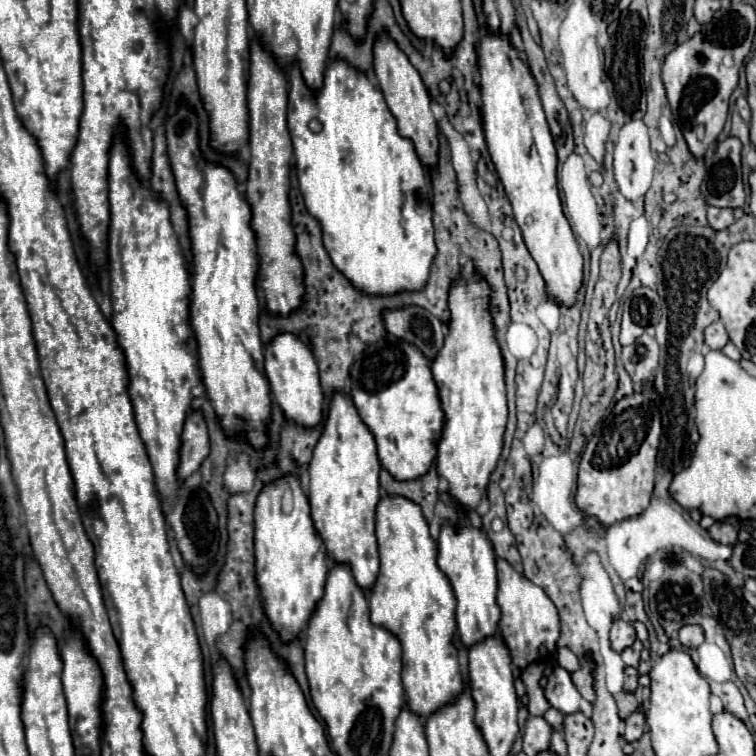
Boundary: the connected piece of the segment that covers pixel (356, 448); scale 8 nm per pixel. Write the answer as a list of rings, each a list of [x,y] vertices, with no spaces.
[[[343,393],[333,395],[329,417],[309,463],[309,505],[313,525],[325,543],[327,557],[349,565],[357,585],[371,589],[379,573],[375,539],[375,507],[379,501],[379,459],[371,431],[365,427],[353,401]]]

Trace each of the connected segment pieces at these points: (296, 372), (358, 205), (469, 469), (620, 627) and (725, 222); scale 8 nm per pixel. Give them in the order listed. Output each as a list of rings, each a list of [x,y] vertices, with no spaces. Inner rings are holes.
[[[291,333],[277,335],[265,347],[265,373],[271,385],[271,393],[285,417],[301,427],[317,427],[323,421],[323,391],[319,385],[319,371],[313,353],[305,347],[301,339]]]
[[[335,59],[335,61],[329,63],[329,67],[325,71],[323,89],[315,95],[315,93],[311,93],[305,87],[305,83],[301,79],[301,73],[299,73],[299,67],[293,65],[293,69],[289,73],[289,117],[287,117],[287,121],[289,121],[291,141],[293,141],[293,149],[295,149],[295,165],[297,165],[297,175],[299,175],[299,189],[303,193],[305,207],[321,223],[321,229],[323,229],[323,245],[325,245],[325,249],[327,249],[333,265],[351,281],[353,287],[357,287],[357,291],[365,291],[367,295],[395,295],[395,293],[403,293],[403,291],[423,291],[425,285],[427,285],[427,281],[429,281],[429,269],[431,269],[433,257],[437,253],[435,241],[433,241],[433,223],[431,223],[431,183],[425,181],[427,179],[427,171],[421,165],[421,161],[417,159],[417,155],[413,151],[413,143],[397,133],[397,121],[393,119],[393,115],[391,115],[391,111],[389,111],[389,107],[387,107],[381,91],[365,75],[361,75],[359,71],[353,71],[351,65],[347,65],[341,59]],[[313,119],[319,119],[321,121],[321,131],[319,133],[313,133],[309,129],[309,123]],[[411,189],[415,189],[415,213],[403,213],[401,215],[403,203],[407,199],[407,191],[411,191]]]
[[[475,273],[469,285],[463,279],[457,279],[451,287],[449,311],[449,333],[431,365],[441,409],[445,413],[435,467],[437,475],[447,479],[453,501],[463,509],[475,509],[501,455],[507,423],[503,357],[495,341],[495,329],[489,315],[489,285],[485,279]]]
[[[617,619],[615,623],[613,623],[613,627],[611,627],[611,647],[615,649],[615,651],[623,651],[625,647],[629,647],[633,641],[635,641],[637,637],[635,637],[635,629],[633,629],[633,625],[631,623],[627,623],[627,621],[623,621],[623,619]]]
[[[709,207],[707,219],[709,219],[709,225],[711,225],[715,231],[727,229],[727,227],[735,221],[735,219],[733,219],[733,209],[729,209],[729,207],[725,207],[725,209],[721,209],[721,207]]]

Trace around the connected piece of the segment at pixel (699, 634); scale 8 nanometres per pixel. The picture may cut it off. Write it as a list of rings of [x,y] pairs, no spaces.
[[[685,625],[685,627],[679,629],[679,641],[681,641],[685,647],[695,649],[695,647],[699,647],[699,645],[705,641],[703,629],[701,629],[699,625]]]

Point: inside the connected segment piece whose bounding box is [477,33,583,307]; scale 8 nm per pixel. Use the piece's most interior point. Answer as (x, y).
(520, 144)

